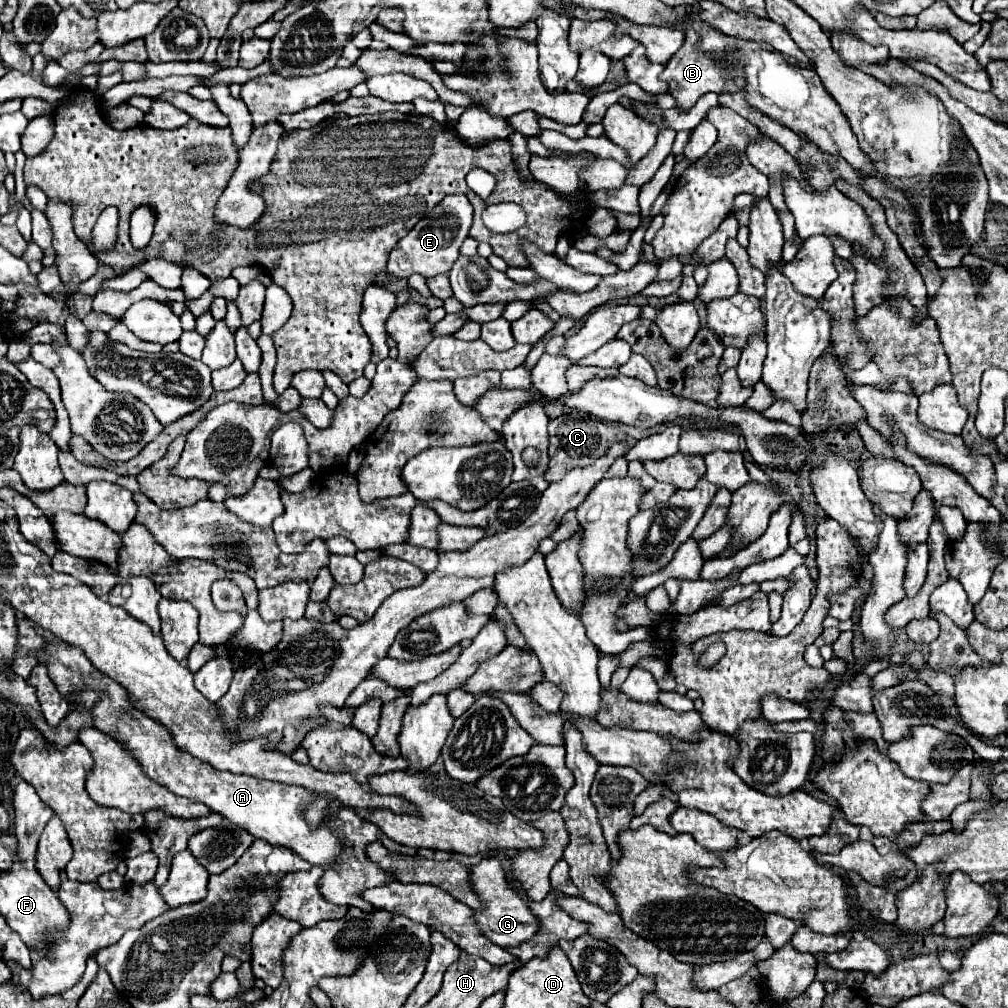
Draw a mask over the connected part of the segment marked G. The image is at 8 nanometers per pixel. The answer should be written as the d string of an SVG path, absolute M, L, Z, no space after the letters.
M489 857L489 859L483 859L479 865L473 865L471 883L473 883L473 889L479 893L479 897L485 903L481 911L475 911L477 925L495 945L517 947L525 941L531 941L539 933L539 919L531 913L525 895L517 889L513 881L507 879L499 859Z

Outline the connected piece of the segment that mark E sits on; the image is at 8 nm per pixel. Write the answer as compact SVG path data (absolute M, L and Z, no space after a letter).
M447 195L429 217L423 217L409 233L407 237L399 239L395 249L389 255L387 273L407 279L413 273L421 273L423 277L435 277L439 273L447 273L455 259L459 257L459 247L467 237L467 231L471 227L473 207L467 199L467 195Z

